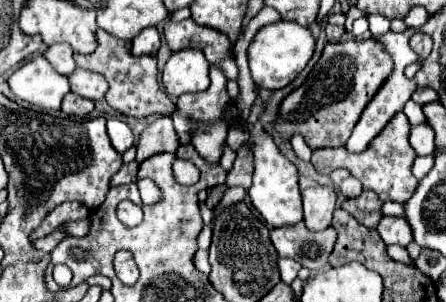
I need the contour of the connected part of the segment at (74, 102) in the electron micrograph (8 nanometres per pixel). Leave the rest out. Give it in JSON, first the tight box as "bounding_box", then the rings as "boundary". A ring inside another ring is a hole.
{"bounding_box":[62,92,94,116],"boundary":[[[68,92],[62,100],[62,112],[70,114],[70,116],[88,116],[94,110],[94,102],[86,100],[82,96],[76,96],[72,92]]]}

